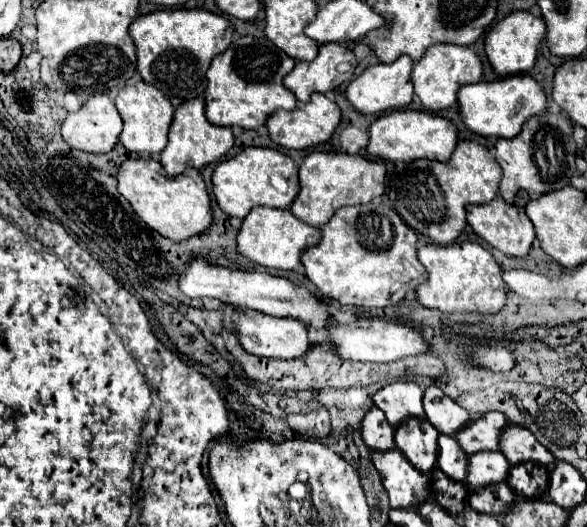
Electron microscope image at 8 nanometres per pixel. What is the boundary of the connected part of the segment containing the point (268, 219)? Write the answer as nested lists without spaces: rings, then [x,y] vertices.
[[[257,206],[251,210],[239,228],[237,234],[237,252],[245,256],[247,260],[261,264],[265,268],[277,268],[277,270],[295,270],[301,262],[301,256],[311,246],[319,244],[321,232],[313,226],[303,224],[295,216],[291,216],[289,210],[277,210],[267,206]]]

